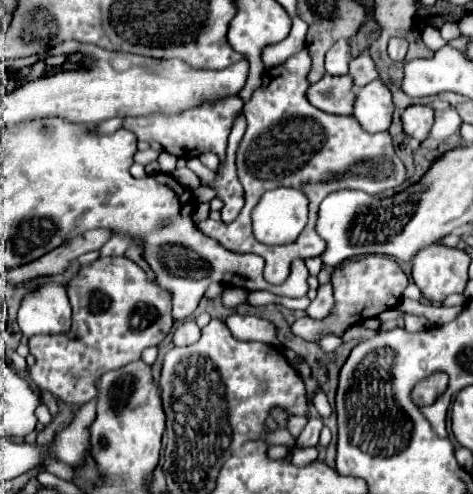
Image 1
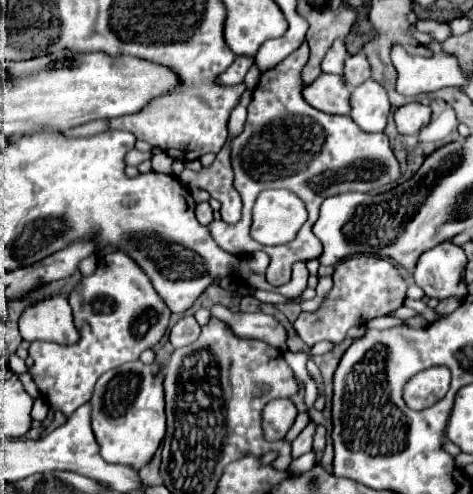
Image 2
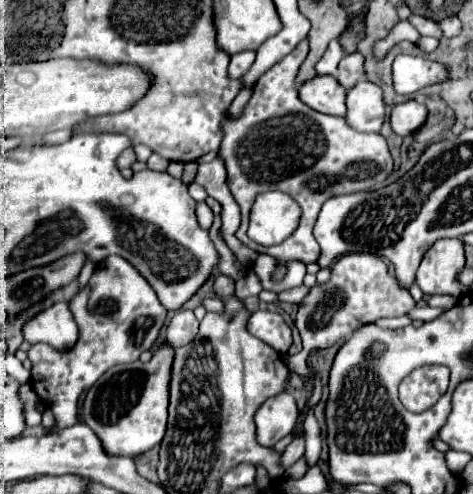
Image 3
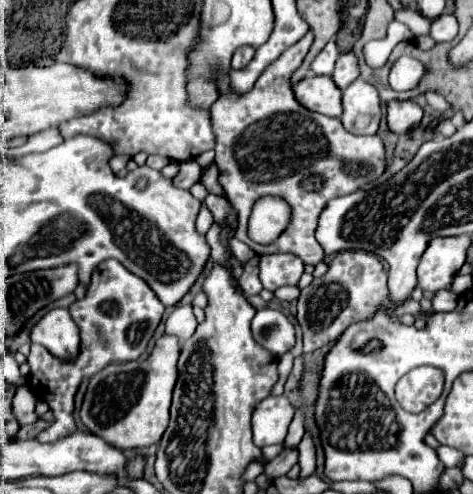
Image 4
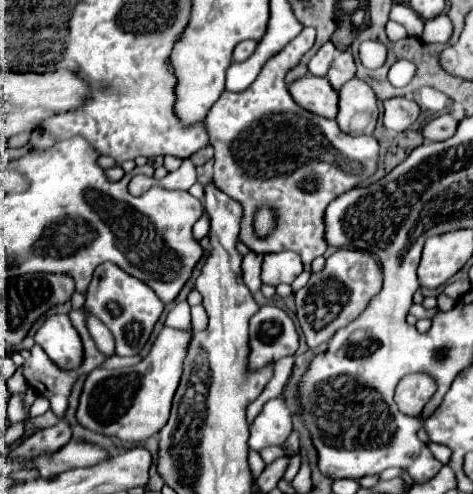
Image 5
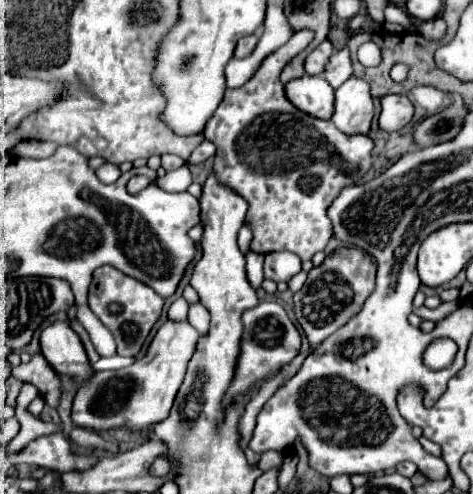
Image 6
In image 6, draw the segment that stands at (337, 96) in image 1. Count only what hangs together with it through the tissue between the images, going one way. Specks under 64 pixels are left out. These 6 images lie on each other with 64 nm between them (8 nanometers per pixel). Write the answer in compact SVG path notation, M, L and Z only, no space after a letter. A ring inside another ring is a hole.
M304 76L286 84L286 98L314 118L332 118L334 88L322 76Z

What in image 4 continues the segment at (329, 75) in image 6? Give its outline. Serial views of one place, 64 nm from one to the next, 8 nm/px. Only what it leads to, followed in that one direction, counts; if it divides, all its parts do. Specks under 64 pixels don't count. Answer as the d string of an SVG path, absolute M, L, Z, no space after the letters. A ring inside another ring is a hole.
M348 52L348 54L342 54L336 62L336 68L334 68L334 74L332 74L332 80L336 82L338 88L346 88L348 84L352 84L356 78L360 76L360 68L358 68L358 58L354 56L354 52Z

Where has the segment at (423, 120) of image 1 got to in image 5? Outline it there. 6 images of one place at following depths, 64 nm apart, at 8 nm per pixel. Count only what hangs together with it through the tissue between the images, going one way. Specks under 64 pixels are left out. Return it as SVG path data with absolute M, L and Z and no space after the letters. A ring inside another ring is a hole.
M408 98L384 100L384 126L394 132L408 130L420 114L420 106Z

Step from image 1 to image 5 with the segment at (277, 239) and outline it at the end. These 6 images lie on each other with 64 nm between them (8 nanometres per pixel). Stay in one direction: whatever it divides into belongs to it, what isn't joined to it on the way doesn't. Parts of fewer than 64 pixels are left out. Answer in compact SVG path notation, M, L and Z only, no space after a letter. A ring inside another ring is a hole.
M260 206L254 216L254 232L258 236L268 236L272 232L272 228L276 228L274 210L270 210L268 206Z

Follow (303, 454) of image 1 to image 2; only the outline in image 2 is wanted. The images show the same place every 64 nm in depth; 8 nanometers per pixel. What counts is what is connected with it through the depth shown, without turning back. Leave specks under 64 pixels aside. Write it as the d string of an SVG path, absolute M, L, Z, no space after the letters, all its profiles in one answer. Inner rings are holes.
M310 450L308 454L298 456L298 458L292 460L292 464L290 464L290 472L294 472L294 474L302 474L302 472L308 472L314 464L316 464L316 452Z

